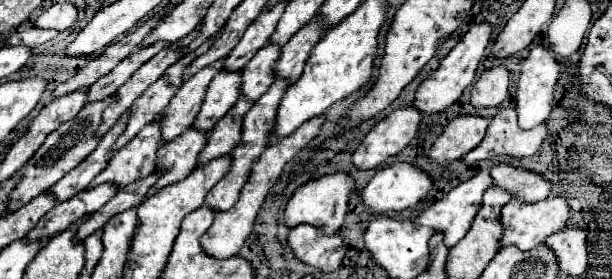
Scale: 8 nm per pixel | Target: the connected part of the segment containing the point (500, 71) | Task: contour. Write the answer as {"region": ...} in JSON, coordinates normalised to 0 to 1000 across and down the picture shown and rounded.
{"region":[[[822,233],[806,240],[802,254],[789,254],[779,297],[770,319],[770,376],[776,391],[815,384],[828,355],[832,312],[832,254]]]}

